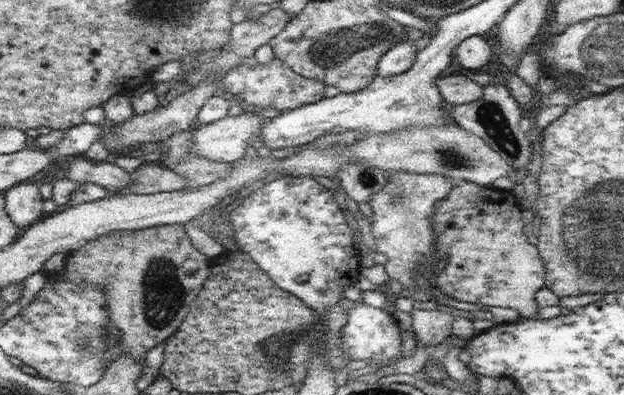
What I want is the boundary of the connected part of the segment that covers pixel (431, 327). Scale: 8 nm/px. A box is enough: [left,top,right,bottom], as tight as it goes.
[413,308,457,348]

